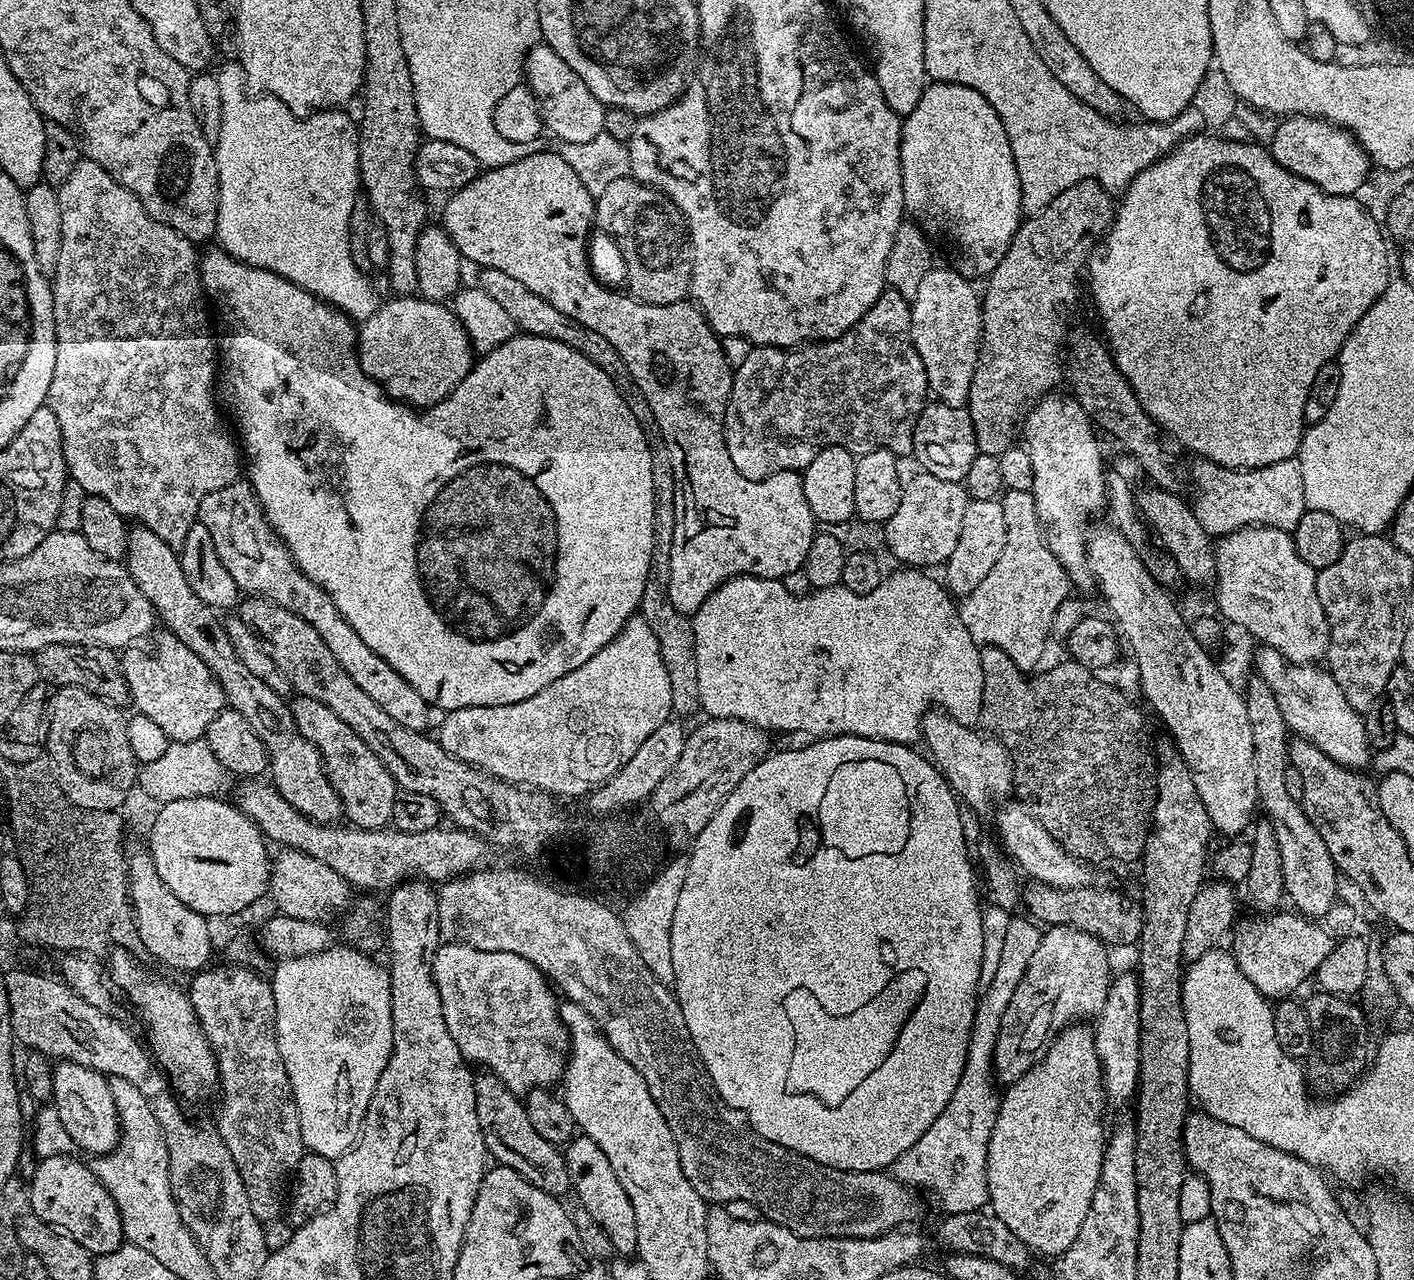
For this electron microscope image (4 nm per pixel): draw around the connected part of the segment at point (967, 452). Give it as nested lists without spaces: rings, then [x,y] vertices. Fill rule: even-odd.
[[[936,400],[927,403],[919,414],[918,422],[915,423],[914,434],[912,435],[912,454],[920,462],[919,467],[923,471],[936,476],[936,478],[941,478],[941,480],[961,483],[978,453],[976,440],[978,440],[978,434],[973,430],[973,422],[967,407],[946,406]]]

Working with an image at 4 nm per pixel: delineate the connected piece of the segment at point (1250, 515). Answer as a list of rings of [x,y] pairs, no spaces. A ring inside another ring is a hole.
[[[1203,458],[1193,461],[1190,505],[1198,518],[1198,526],[1208,536],[1219,538],[1253,526],[1291,532],[1306,511],[1299,459],[1282,460],[1261,468],[1227,468]]]

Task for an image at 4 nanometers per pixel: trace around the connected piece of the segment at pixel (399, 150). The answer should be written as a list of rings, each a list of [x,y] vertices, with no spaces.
[[[399,46],[369,47],[364,67],[363,96],[364,109],[358,115],[360,186],[363,195],[368,195],[368,204],[376,211],[377,218],[384,223],[384,232],[388,235],[388,284],[393,288],[391,291],[396,294],[412,294],[416,292],[418,282],[418,270],[414,267],[414,246],[418,244],[418,234],[429,220],[428,204],[424,201],[426,192],[416,177],[416,151],[420,149],[422,133],[414,102],[414,82],[410,82],[410,66],[406,66],[406,54]]]

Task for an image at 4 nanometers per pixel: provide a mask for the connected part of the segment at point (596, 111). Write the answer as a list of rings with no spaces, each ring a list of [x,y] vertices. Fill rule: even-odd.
[[[536,45],[529,52],[525,60],[525,81],[538,100],[538,110],[545,126],[560,142],[588,142],[608,130],[607,107],[590,93],[582,78],[548,45]]]

